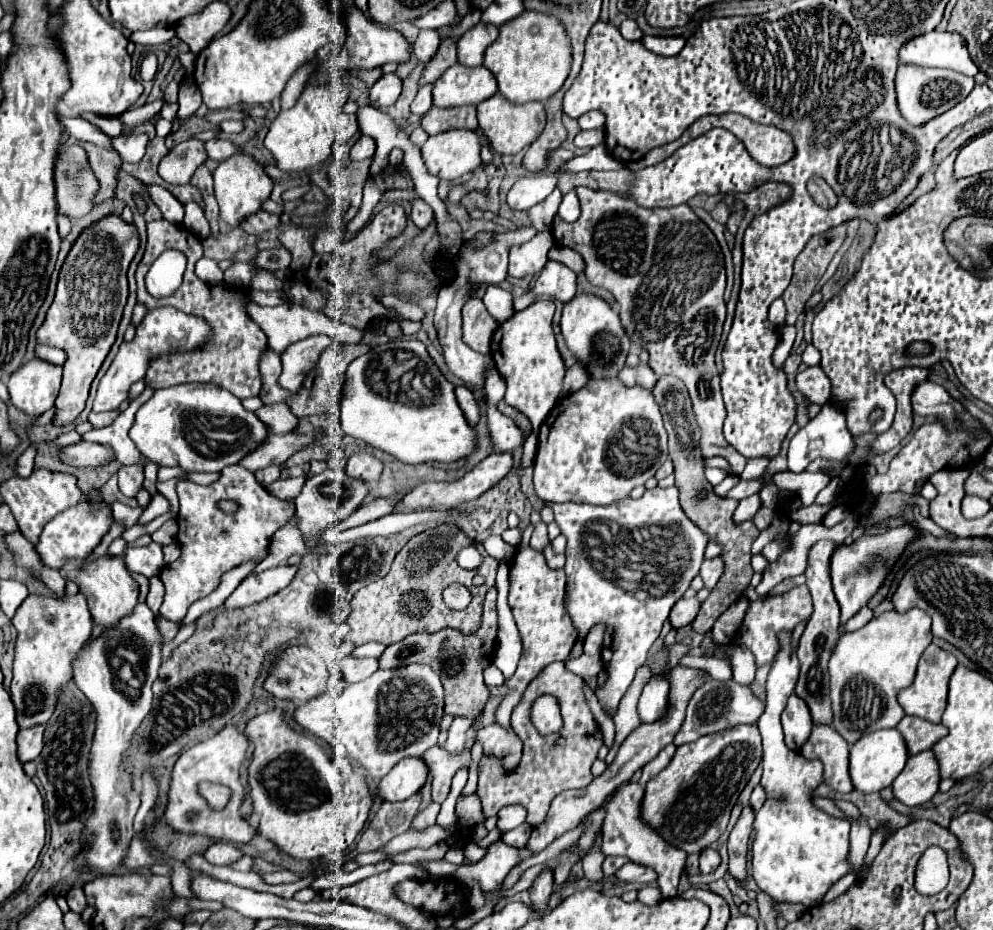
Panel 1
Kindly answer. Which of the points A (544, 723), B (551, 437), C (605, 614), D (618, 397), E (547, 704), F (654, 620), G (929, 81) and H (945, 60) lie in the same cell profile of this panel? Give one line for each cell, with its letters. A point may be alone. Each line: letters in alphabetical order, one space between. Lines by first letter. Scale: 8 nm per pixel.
A E
B D
C F
G
H

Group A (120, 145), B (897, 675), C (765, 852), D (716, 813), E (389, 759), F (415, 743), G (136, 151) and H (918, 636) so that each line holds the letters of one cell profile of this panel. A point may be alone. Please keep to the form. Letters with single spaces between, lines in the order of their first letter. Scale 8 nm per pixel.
A G
B H
C
D
E F

